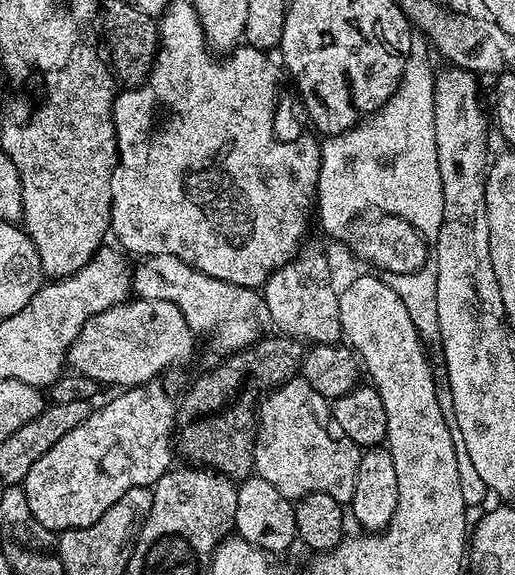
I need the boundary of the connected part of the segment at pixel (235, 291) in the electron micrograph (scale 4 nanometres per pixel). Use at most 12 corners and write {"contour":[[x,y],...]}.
{"contour":[[169,254],[132,270],[138,298],[177,305],[223,353],[268,334],[256,288],[209,277]]}

